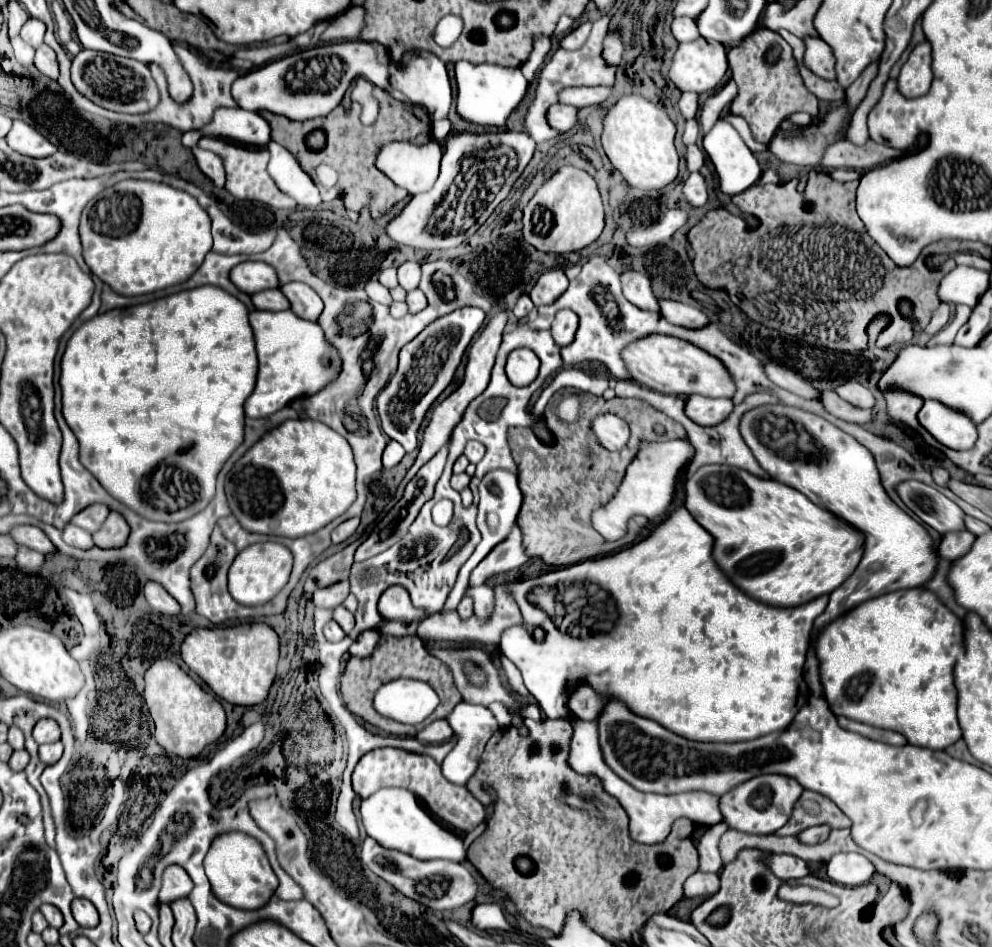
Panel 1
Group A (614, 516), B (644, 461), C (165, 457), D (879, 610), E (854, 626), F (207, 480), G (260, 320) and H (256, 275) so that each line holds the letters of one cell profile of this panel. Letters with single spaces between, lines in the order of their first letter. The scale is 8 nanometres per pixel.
A B
C F
D E
G
H

